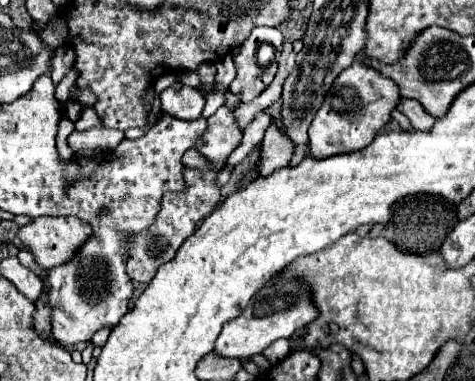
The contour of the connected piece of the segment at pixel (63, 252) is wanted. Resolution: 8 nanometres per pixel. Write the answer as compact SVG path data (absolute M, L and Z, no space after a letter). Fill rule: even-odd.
M42 216L18 230L20 242L32 252L40 268L60 266L88 236L90 226L74 216Z

